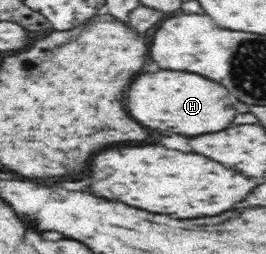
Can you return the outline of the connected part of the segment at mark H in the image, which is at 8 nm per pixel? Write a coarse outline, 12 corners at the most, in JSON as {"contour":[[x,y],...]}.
{"contour":[[194,72],[136,76],[134,120],[186,136],[228,128],[234,98]]}

